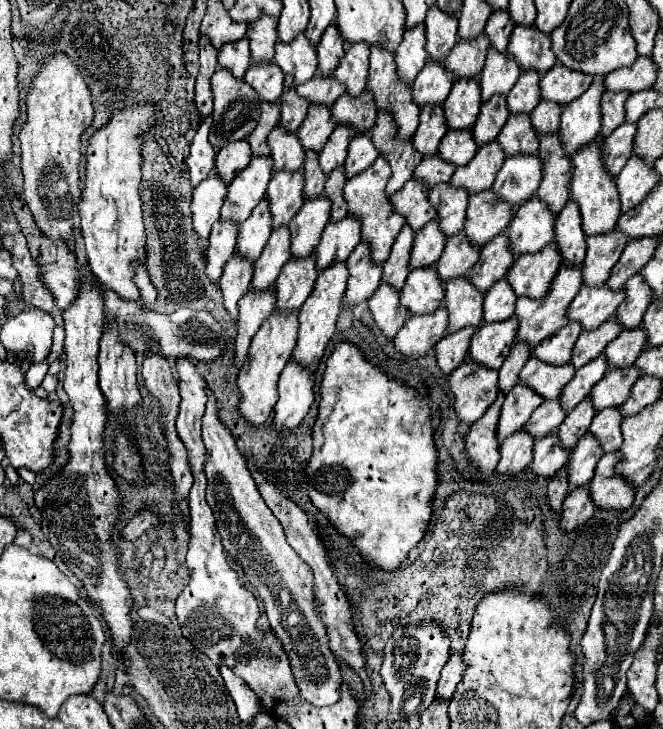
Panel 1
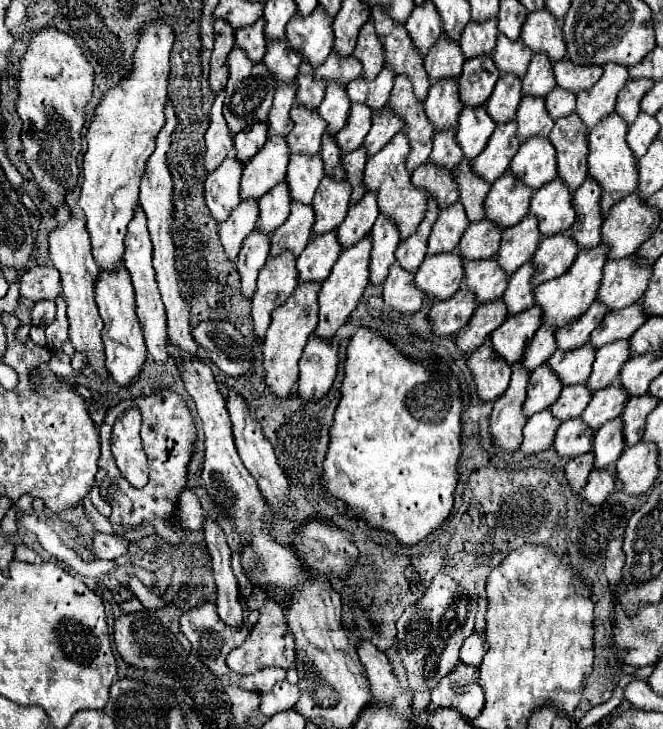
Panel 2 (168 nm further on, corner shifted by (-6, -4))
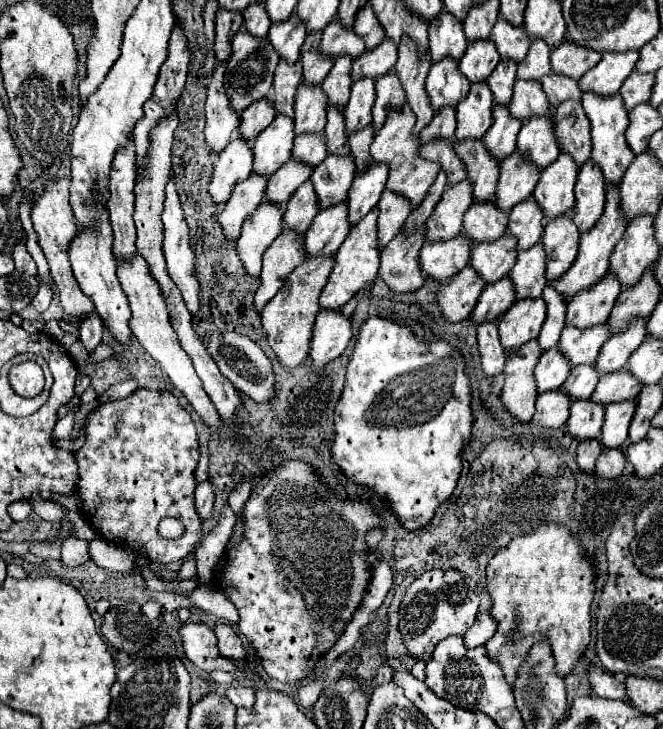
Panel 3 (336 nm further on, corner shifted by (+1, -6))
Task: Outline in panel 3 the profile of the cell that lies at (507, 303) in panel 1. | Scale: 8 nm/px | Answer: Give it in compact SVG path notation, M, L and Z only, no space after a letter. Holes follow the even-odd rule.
M542 242L518 252L518 260L510 270L516 286L516 298L538 298L546 286L546 252Z

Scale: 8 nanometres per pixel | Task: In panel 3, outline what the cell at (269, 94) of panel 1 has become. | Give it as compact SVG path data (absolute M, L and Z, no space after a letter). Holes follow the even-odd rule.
M292 14L288 20L272 24L268 36L286 62L296 62L300 58L300 48L306 38L306 26L296 14Z

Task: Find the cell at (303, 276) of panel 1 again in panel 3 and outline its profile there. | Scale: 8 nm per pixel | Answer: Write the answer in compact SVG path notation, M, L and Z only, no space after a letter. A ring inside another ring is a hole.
M346 202L320 210L306 232L306 252L312 256L334 256L334 252L350 234L350 228Z

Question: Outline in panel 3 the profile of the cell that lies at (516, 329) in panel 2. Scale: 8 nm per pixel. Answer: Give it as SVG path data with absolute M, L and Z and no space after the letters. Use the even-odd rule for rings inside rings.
M542 298L516 300L500 318L500 342L504 348L516 348L534 340L546 318L546 304Z

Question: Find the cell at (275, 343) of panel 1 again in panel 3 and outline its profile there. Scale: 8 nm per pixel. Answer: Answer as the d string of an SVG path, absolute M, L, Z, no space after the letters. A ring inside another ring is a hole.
M310 256L306 258L284 282L282 290L266 304L262 310L262 326L268 332L268 342L272 350L276 352L278 360L286 368L298 366L310 352L310 340L312 340L312 328L316 314L320 310L318 298L322 288L328 282L328 276L334 268L334 258L330 256Z

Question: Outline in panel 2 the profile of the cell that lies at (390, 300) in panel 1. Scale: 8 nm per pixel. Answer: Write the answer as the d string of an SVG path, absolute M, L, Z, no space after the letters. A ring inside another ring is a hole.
M397 264L391 266L389 276L383 284L383 300L391 310L407 314L407 316L415 314L423 304L421 292L413 288L413 274L401 272Z

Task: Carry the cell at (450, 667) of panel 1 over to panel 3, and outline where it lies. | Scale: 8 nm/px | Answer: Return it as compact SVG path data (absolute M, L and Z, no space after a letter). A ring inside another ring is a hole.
M480 612L480 614L476 616L476 622L474 622L474 624L470 626L470 630L466 632L464 642L466 642L466 646L476 648L476 646L486 644L488 638L494 636L494 632L496 632L496 620L494 620L494 616L492 616L490 612L484 612L484 614Z

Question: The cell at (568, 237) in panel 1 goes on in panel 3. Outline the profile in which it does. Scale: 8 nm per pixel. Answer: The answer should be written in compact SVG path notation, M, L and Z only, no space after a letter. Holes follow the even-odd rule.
M586 160L580 166L574 192L576 192L574 222L578 224L580 232L586 232L602 216L604 202L606 202L606 182L604 182L602 170L598 170L596 162Z

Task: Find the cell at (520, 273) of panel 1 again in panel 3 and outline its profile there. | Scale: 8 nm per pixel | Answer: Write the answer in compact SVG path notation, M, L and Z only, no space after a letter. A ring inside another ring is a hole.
M564 214L564 218L554 218L546 224L542 242L548 254L548 266L546 266L548 280L560 278L572 266L578 254L578 240L580 232L570 216Z

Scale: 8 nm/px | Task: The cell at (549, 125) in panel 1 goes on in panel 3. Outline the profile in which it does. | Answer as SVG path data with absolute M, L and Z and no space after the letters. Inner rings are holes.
M546 74L546 78L540 80L544 86L544 92L548 94L548 100L552 106L562 104L566 98L582 98L582 92L578 88L578 80L574 78L566 78L562 74Z

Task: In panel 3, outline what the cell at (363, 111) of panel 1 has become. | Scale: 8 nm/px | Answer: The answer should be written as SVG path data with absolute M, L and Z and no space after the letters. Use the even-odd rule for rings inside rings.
M390 38L382 40L376 48L362 52L354 64L352 64L352 78L378 78L386 74L390 68L394 68L394 62L398 60L398 46L390 42Z

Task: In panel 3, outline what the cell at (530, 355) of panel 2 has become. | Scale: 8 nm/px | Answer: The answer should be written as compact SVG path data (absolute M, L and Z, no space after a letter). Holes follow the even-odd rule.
M548 282L542 294L548 310L546 310L546 320L542 326L542 332L538 336L538 342L542 350L548 350L558 344L558 338L562 334L562 328L566 324L566 298Z

